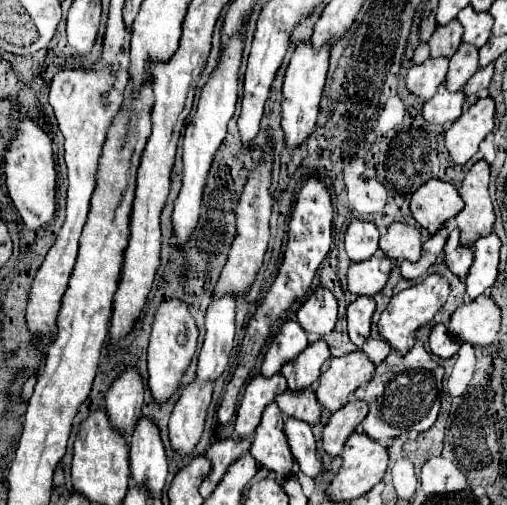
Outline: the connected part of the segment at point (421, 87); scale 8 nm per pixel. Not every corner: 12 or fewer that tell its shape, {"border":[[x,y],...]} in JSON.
{"border":[[448,59],[410,67],[406,89],[424,101],[444,83]]}

